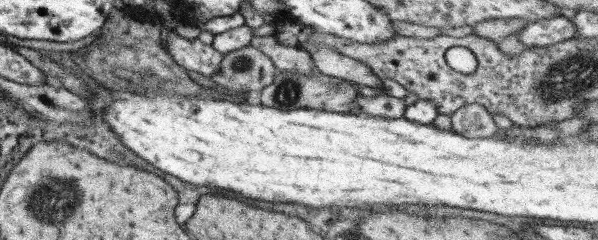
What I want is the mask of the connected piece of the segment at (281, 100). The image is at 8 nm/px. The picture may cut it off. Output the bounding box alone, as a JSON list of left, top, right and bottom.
[262,64,359,113]

